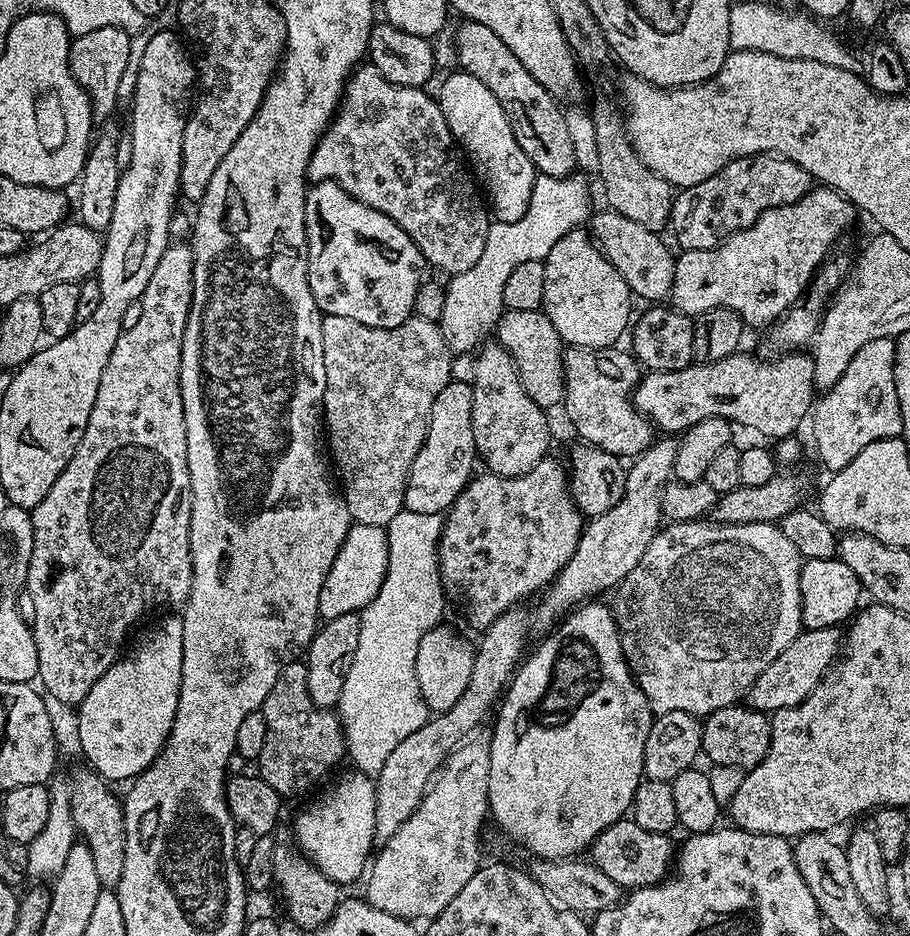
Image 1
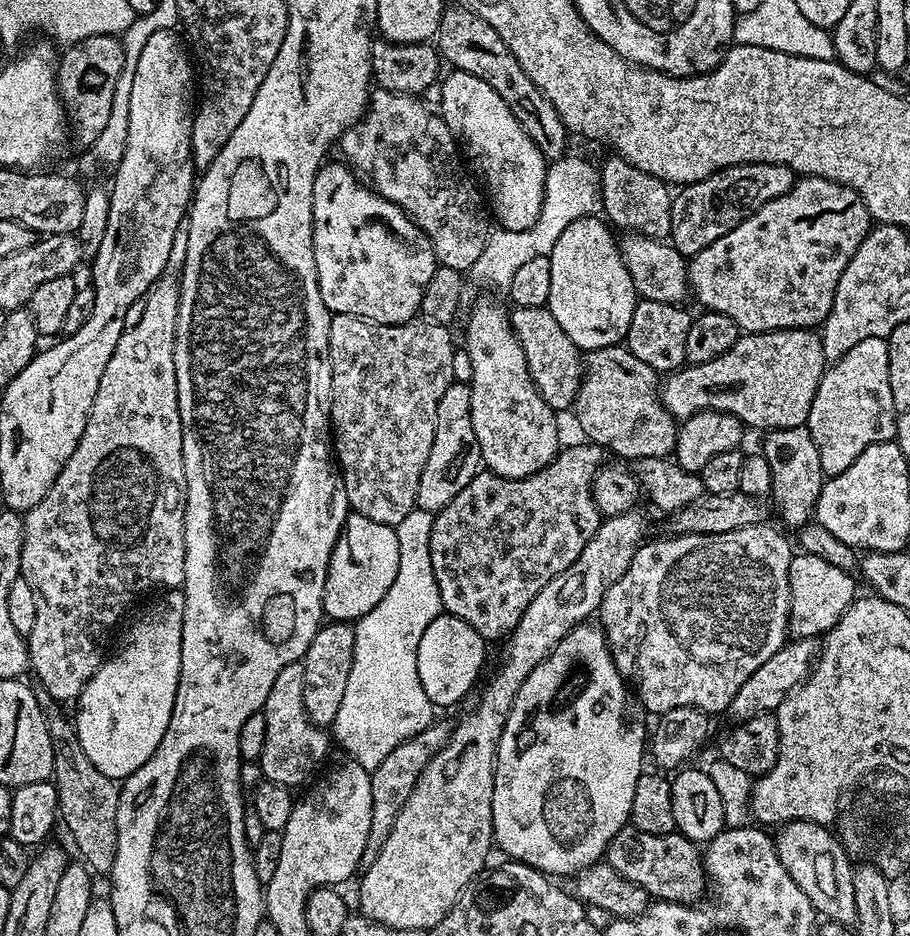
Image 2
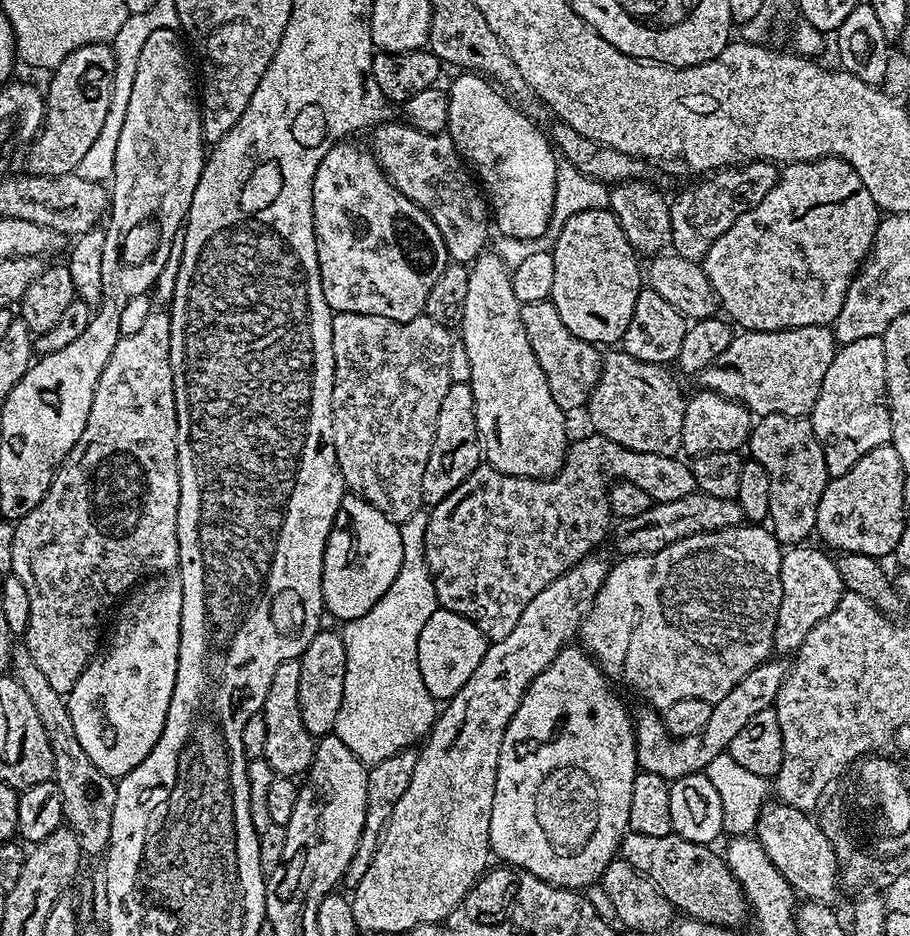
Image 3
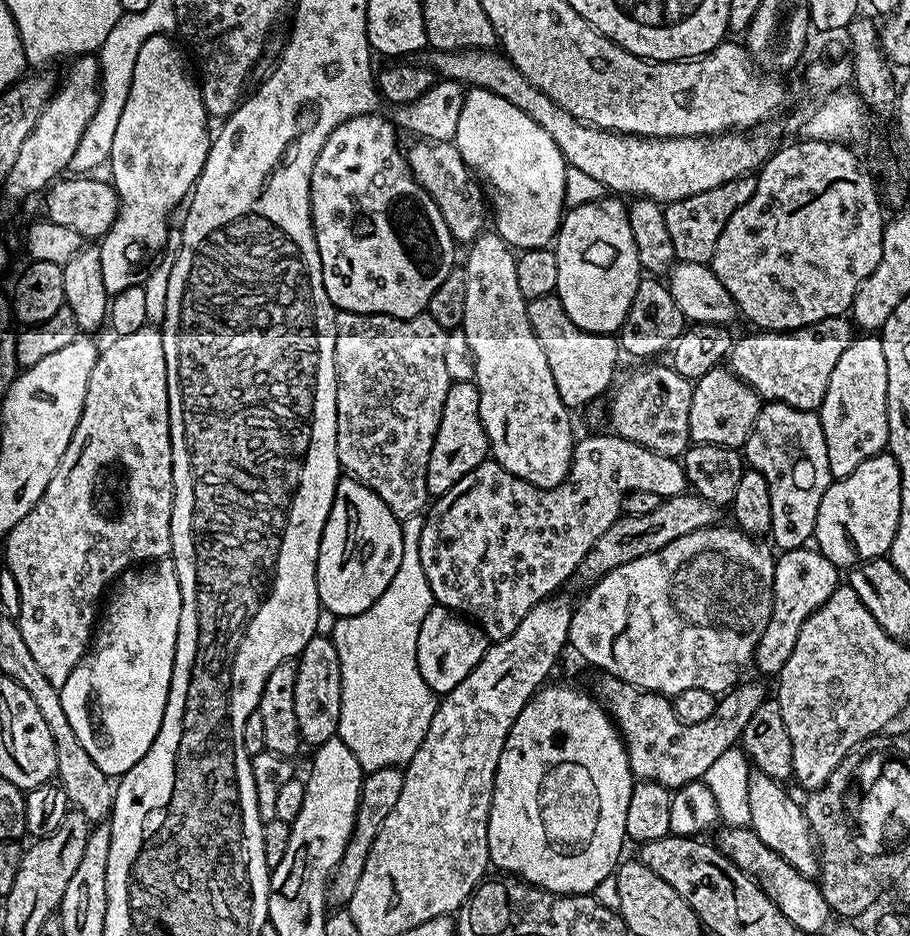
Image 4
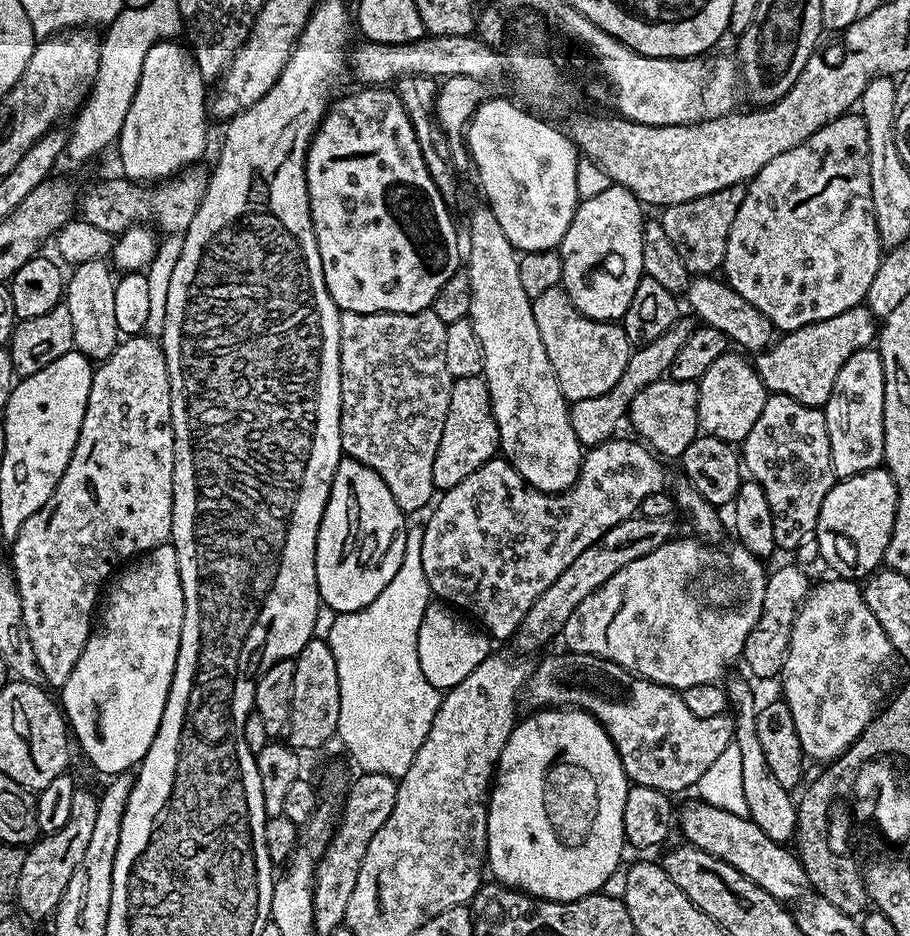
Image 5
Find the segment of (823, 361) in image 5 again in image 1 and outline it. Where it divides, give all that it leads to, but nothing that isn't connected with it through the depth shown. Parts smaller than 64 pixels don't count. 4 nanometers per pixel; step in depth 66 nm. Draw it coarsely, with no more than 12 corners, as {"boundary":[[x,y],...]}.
{"boundary":[[788,350],[641,375],[664,434],[720,416],[775,442],[814,407],[814,362]]}

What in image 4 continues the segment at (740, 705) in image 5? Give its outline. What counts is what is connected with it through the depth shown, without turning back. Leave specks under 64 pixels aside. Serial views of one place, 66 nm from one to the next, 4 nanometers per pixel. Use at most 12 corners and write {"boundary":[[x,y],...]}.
{"boundary":[[751,769],[749,827],[812,878],[815,836],[785,785]]}

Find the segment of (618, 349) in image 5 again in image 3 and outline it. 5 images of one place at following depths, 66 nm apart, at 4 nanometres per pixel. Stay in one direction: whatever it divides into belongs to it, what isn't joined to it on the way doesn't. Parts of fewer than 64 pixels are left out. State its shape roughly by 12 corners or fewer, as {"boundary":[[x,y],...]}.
{"boundary":[[551,299],[522,304],[526,338],[566,414],[600,381],[601,349]]}

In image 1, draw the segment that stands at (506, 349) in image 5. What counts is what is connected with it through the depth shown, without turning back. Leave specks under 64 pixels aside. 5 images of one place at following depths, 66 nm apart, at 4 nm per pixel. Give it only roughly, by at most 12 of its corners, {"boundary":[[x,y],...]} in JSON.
{"boundary":[[508,351],[474,356],[474,442],[489,473],[549,455],[549,413]]}

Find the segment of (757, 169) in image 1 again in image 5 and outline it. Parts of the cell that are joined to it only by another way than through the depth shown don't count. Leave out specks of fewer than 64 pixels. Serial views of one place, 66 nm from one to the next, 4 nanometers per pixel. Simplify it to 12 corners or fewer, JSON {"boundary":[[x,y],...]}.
{"boundary":[[745,185],[726,186],[659,217],[689,274],[723,269]]}

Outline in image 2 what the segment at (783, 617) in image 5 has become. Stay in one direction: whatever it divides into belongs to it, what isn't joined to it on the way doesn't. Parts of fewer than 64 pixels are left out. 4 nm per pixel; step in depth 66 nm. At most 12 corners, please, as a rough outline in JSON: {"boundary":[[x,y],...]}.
{"boundary":[[790,562],[788,634],[823,637],[858,595],[853,573]]}

